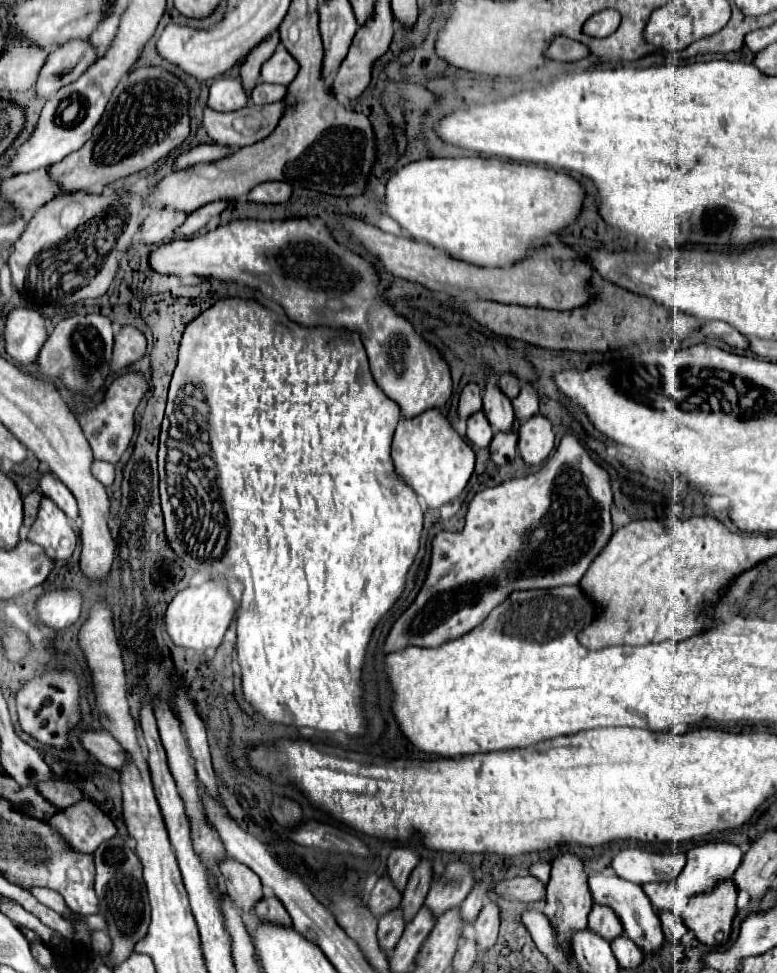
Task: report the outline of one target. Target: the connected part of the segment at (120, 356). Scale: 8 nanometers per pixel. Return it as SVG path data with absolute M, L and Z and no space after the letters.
M124 325L122 331L114 337L114 355L112 369L120 373L124 367L132 365L146 353L146 337L140 329L132 325Z

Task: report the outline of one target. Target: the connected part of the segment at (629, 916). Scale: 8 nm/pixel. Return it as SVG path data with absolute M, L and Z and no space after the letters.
M592 873L588 877L588 887L590 887L594 903L606 905L618 915L618 919L624 927L624 935L628 935L628 939L632 939L634 943L640 943L640 951L646 957L654 957L662 949L662 945L664 945L662 923L660 923L658 915L654 913L654 909L650 905L650 899L644 895L640 885L624 881L622 877L612 875L612 873L608 873L608 875L606 873Z

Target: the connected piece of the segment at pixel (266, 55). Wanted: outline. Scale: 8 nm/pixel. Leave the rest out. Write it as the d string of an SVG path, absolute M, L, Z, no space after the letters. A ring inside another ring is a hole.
M274 33L270 39L266 39L264 43L260 43L260 45L244 59L244 63L242 63L242 67L240 67L240 77L242 77L242 85L244 85L248 91L254 89L254 85L258 83L260 67L262 67L264 61L270 59L270 55L274 53L276 45L278 45L278 37L276 37L276 33Z

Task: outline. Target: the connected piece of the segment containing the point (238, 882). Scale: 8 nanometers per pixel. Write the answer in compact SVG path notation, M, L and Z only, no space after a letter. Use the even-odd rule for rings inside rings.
M226 859L224 863L220 863L220 873L228 897L242 913L250 913L252 907L264 897L260 877L252 875L252 871L248 871L248 867L244 867L242 863Z

